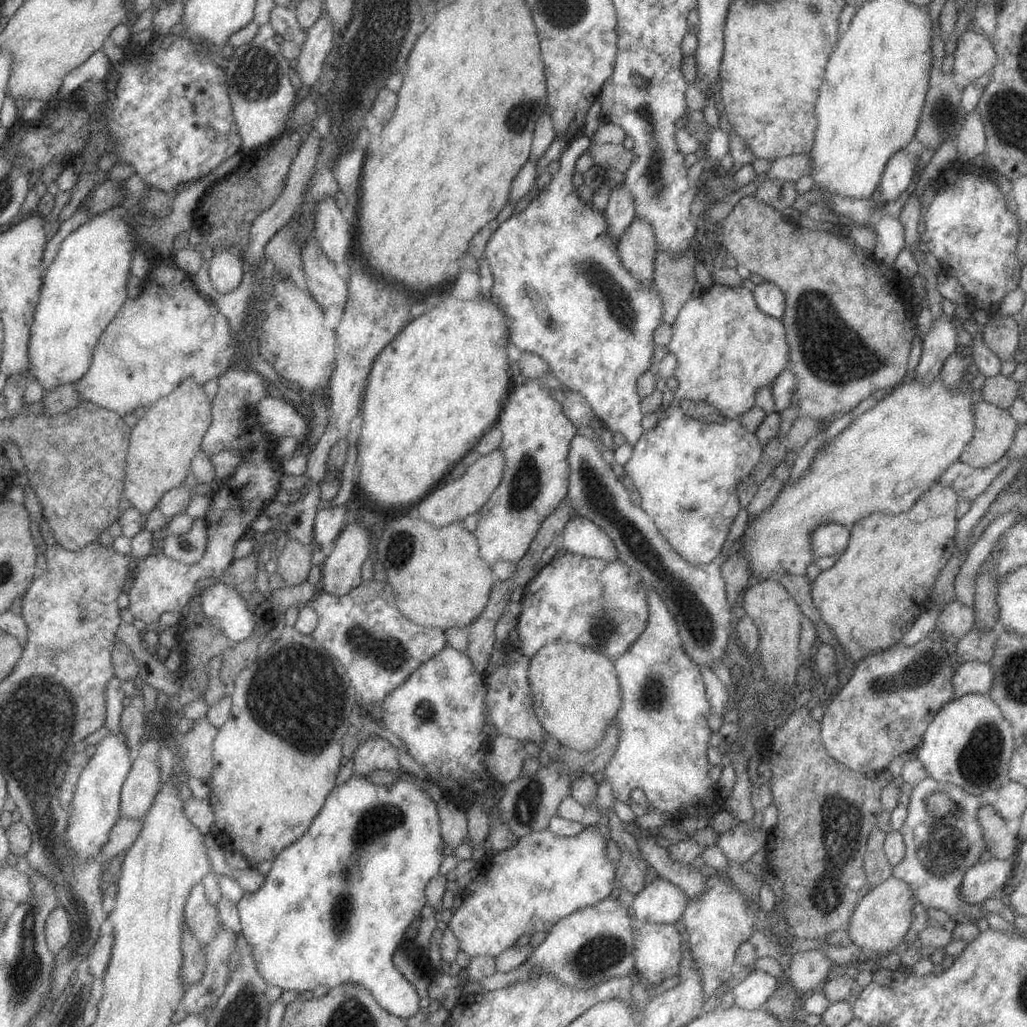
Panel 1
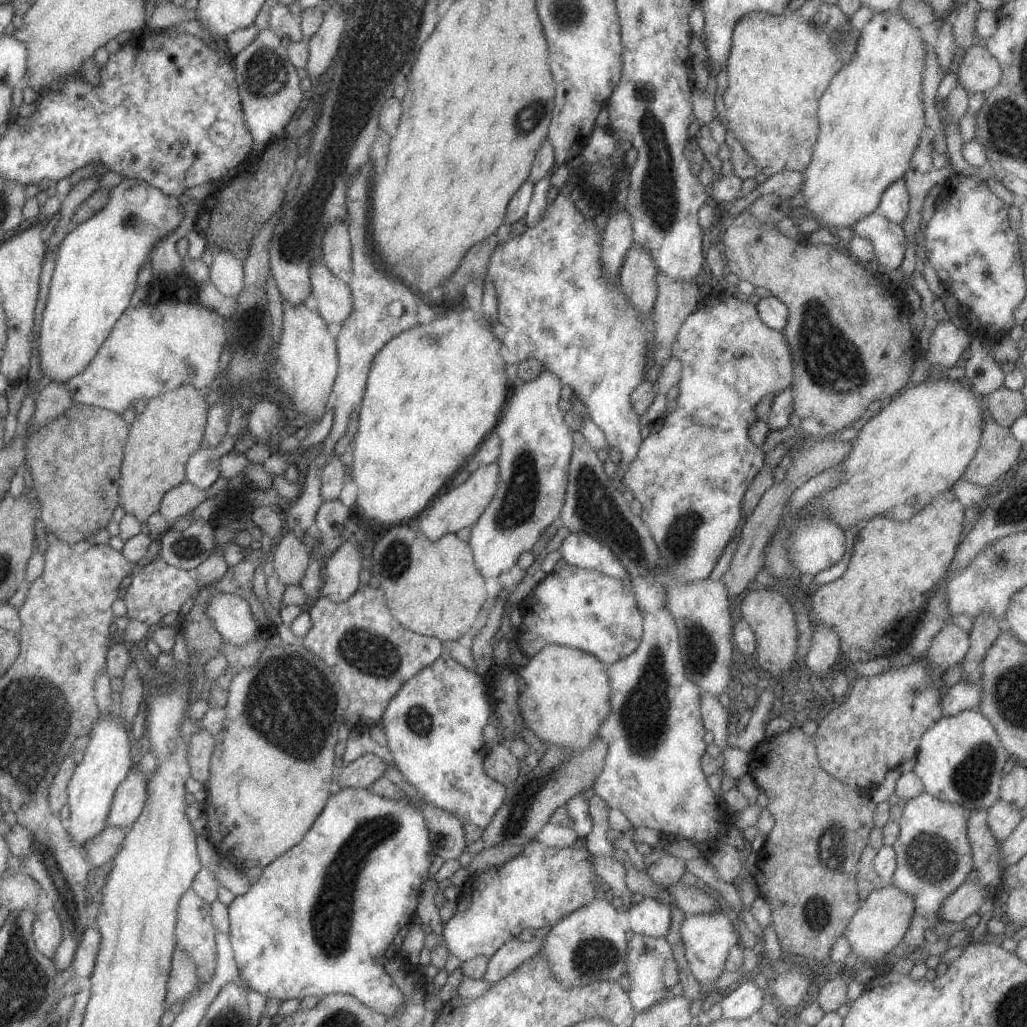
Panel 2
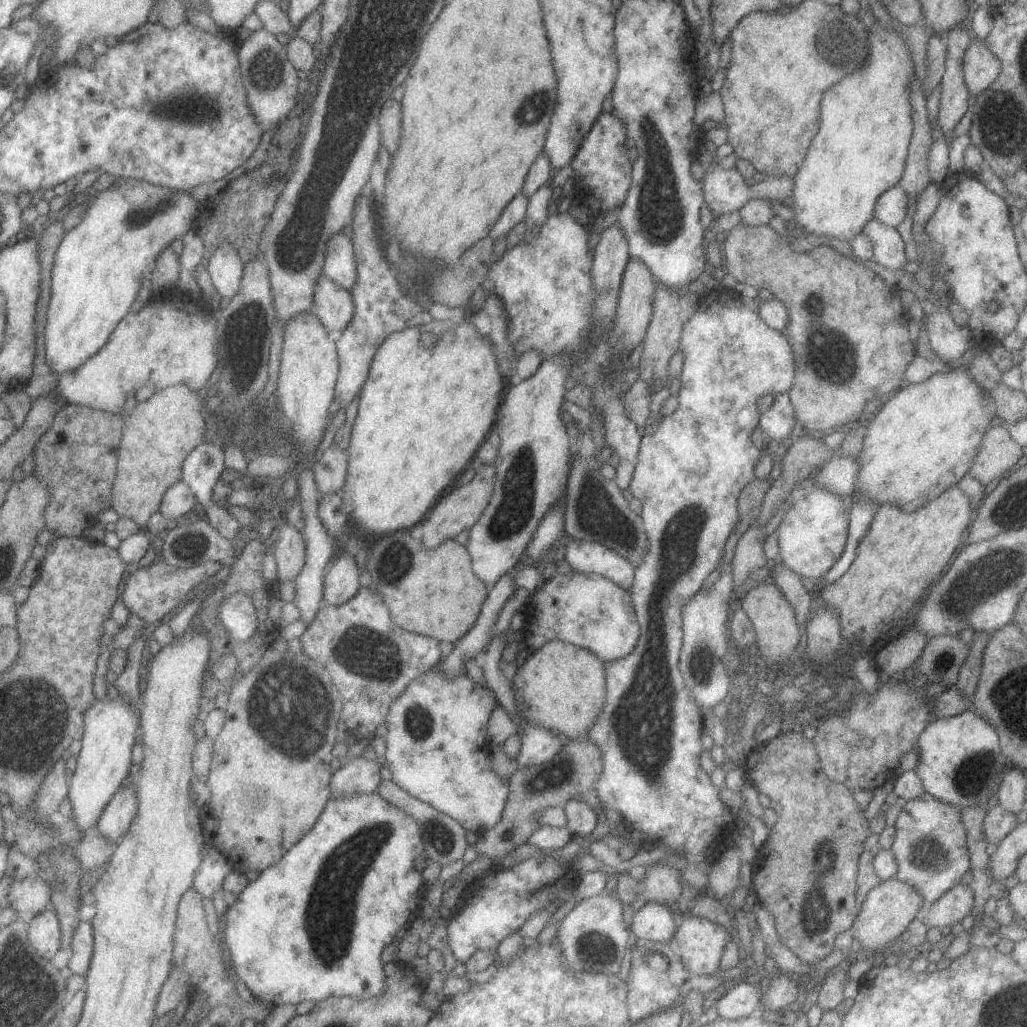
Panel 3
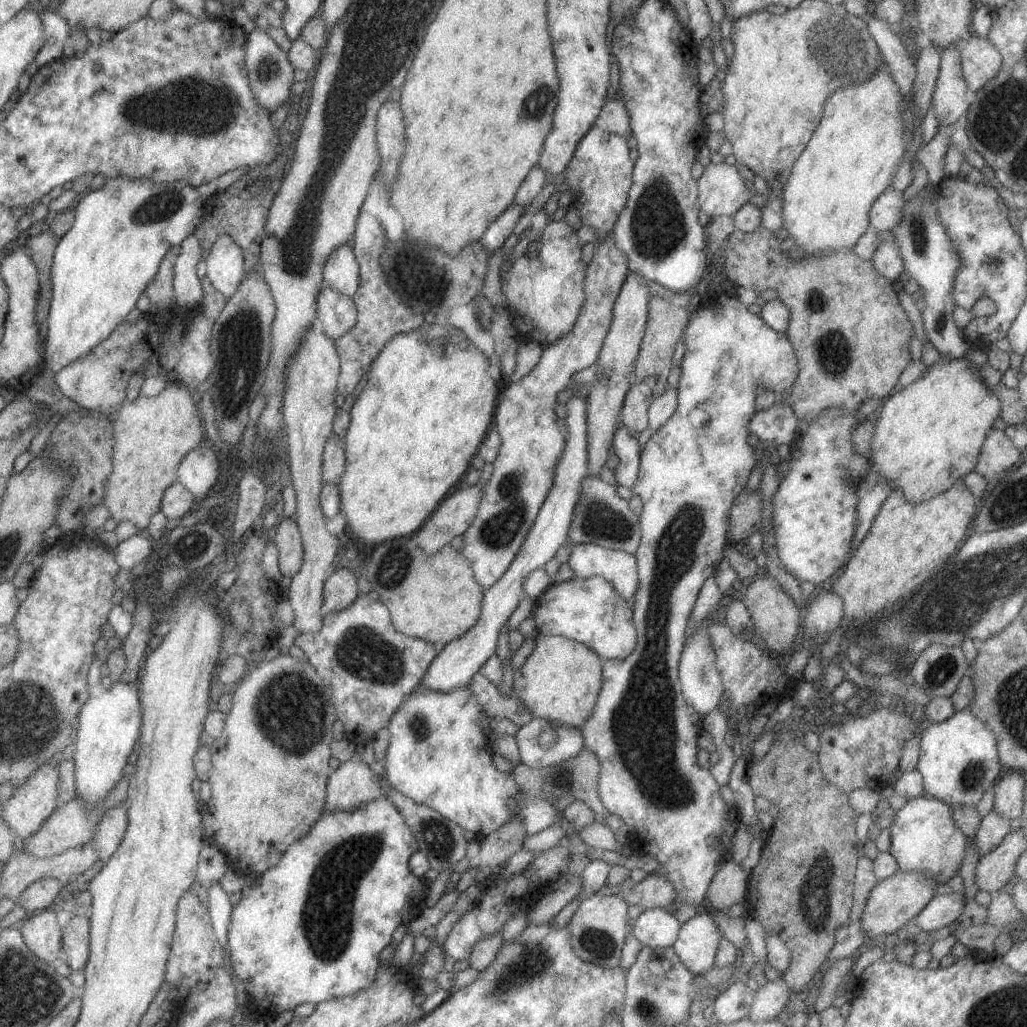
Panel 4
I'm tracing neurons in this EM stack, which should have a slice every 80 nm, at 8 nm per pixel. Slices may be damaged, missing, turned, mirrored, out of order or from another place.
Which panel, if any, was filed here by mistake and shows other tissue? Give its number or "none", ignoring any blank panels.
none

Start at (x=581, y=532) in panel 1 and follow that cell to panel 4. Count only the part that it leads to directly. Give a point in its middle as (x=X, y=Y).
(x=587, y=560)

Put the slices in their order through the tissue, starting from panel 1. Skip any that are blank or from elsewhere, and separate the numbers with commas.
1, 2, 3, 4

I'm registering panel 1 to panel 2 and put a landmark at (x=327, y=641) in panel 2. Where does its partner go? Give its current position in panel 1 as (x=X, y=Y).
(x=330, y=636)

